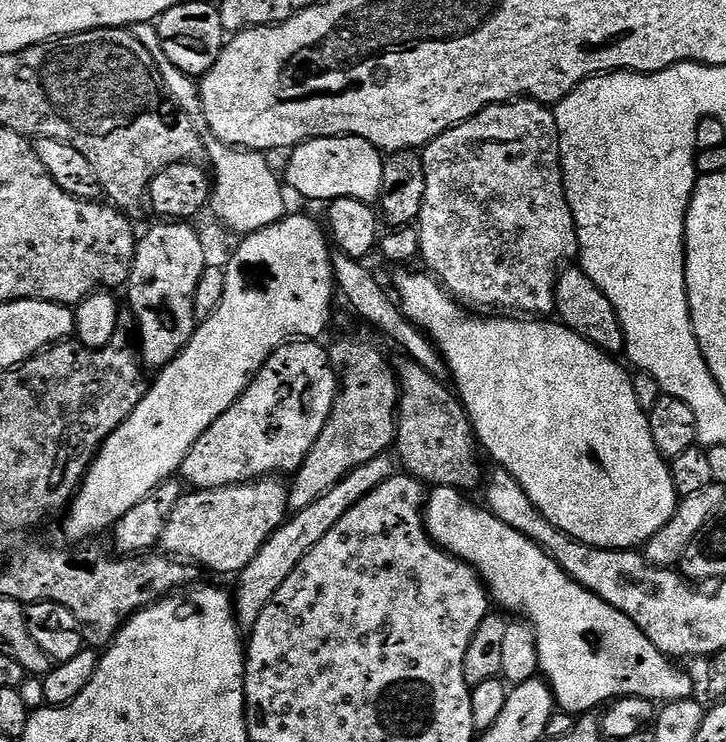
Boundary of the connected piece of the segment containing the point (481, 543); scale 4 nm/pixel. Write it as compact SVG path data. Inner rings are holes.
M439 486L427 493L422 515L428 535L438 547L476 569L491 599L495 603L497 600L505 608L505 613L517 612L520 615L517 617L526 618L527 623L532 625L538 642L540 672L552 690L553 701L565 713L588 714L596 707L599 709L626 696L653 702L693 699L691 678L682 669L675 668L672 665L675 663L661 654L658 646L654 646L654 642L650 642L650 638L646 638L646 634L642 634L642 630L638 630L638 626L634 626L622 610L614 610L614 606L602 602L598 594L587 592L581 584L574 582L574 578L570 578L570 574L566 574L566 570L562 570L562 566L558 566L558 562L554 562L554 558L526 538L526 534L518 534L518 530L506 526L506 522L499 520L487 507L480 505L479 508L464 496L467 495L461 489Z

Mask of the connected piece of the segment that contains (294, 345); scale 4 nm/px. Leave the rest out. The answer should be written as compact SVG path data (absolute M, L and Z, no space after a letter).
M297 338L277 348L275 352L270 354L270 358L264 363L262 370L252 379L251 386L234 402L234 406L230 406L230 410L226 410L226 414L217 418L206 430L206 434L202 434L202 438L198 438L198 442L194 442L190 454L186 454L184 465L181 466L179 471L183 483L185 485L192 484L188 486L196 490L201 488L225 488L231 484L247 484L273 474L284 474L280 472L295 473L296 469L302 466L306 454L310 454L310 446L314 446L314 442L318 442L318 434L322 434L322 426L326 426L326 422L330 418L330 410L336 401L337 391L338 372L332 366L332 357L327 347L323 348L320 342L312 338Z

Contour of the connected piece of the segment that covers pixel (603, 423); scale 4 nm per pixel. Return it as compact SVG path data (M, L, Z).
M427 271L404 272L396 280L396 288L400 291L398 304L404 315L411 323L423 330L427 337L435 345L437 351L444 355L444 360L448 364L451 383L460 397L464 411L468 414L468 420L472 424L472 431L478 441L479 447L484 448L492 455L492 460L503 471L509 472L526 490L530 502L538 506L538 510L547 520L558 530L562 530L570 538L578 542L588 544L592 548L622 548L625 550L636 550L648 543L648 539L674 514L678 497L674 490L674 478L669 461L654 446L654 434L650 434L650 422L647 411L640 409L640 396L636 393L636 388L632 385L632 380L628 377L629 369L623 363L619 364L619 359L613 358L609 353L603 352L598 346L586 342L574 330L570 330L564 324L553 322L548 318L505 318L500 314L469 314L444 288L444 285L435 276Z

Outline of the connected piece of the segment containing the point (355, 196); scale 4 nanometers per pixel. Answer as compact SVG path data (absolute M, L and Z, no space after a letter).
M320 136L316 140L305 140L304 143L296 145L291 149L288 160L288 180L286 176L286 184L289 189L292 188L296 192L301 192L308 200L324 200L323 202L331 202L338 198L350 198L351 200L361 200L367 204L375 205L380 199L380 194L383 192L382 186L382 170L384 169L385 157L382 155L380 149L375 148L370 142L366 142L366 138L358 138L357 136Z

